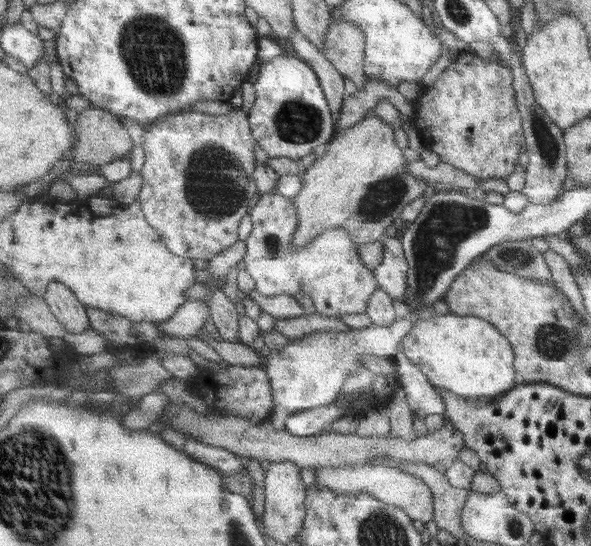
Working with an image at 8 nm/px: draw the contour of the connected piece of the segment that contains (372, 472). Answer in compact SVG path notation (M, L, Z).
M361 464L358 467L343 467L339 469L323 469L316 474L314 484L321 488L331 488L339 494L359 494L359 492L369 492L377 496L385 503L397 505L407 514L409 518L418 519L423 524L432 519L433 497L428 484L420 480L417 476L411 475L398 467L386 465Z

